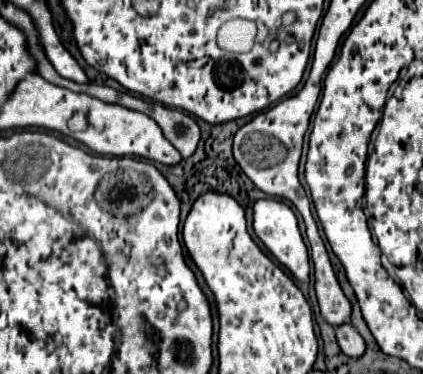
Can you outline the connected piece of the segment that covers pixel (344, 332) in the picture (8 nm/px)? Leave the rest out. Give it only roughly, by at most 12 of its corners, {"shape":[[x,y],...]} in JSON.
{"shape":[[350,322],[336,326],[344,354],[364,354],[364,340]]}

